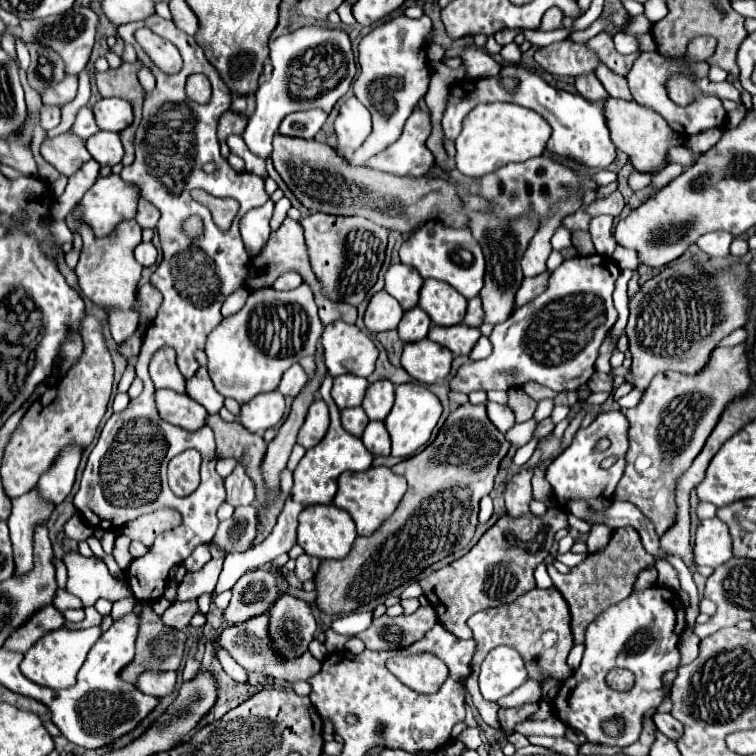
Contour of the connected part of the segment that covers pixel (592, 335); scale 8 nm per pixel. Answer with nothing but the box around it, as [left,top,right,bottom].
[451,255,619,393]

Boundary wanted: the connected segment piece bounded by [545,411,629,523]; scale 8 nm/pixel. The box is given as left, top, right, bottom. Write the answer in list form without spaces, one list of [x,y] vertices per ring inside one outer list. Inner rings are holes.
[[[609,411],[609,413],[601,413],[589,427],[579,429],[575,433],[571,445],[557,459],[553,459],[545,471],[545,479],[549,481],[559,507],[567,509],[575,517],[589,523],[591,511],[603,513],[611,505],[615,485],[619,483],[625,463],[627,463],[625,461],[625,453],[627,453],[627,445],[629,445],[627,429],[629,429],[627,417],[621,411]],[[605,437],[611,441],[611,447],[605,451],[597,451],[595,449],[597,443]],[[609,455],[617,455],[617,463],[611,469],[601,469],[601,461]]]

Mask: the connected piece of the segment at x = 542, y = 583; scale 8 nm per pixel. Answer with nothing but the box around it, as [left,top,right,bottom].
[535,563,551,587]

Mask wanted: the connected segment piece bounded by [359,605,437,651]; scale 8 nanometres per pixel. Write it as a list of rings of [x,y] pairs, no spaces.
[[[431,605],[419,607],[413,615],[399,617],[379,617],[373,625],[359,637],[365,641],[367,649],[375,651],[397,651],[423,639],[425,633],[437,623],[435,609]]]

